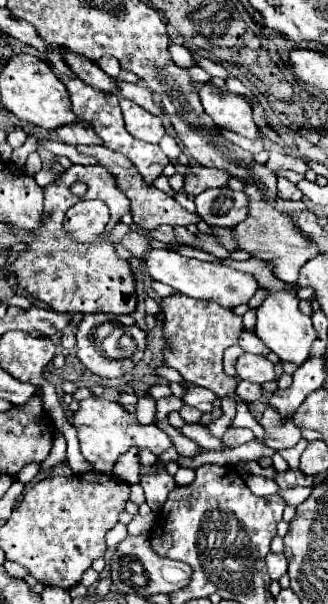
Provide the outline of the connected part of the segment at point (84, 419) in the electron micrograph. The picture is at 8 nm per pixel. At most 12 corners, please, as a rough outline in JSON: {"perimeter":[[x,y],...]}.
{"perimeter":[[79,401],[83,457],[111,473],[129,447],[161,455],[173,443],[119,403]]}

